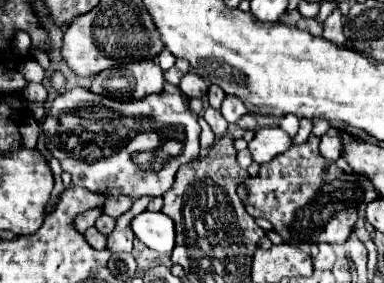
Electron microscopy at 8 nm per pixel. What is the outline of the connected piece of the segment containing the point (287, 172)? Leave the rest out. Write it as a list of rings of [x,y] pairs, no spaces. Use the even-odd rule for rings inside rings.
[[[310,135],[306,143],[292,145],[286,153],[276,155],[270,163],[260,165],[256,177],[248,177],[244,187],[248,199],[244,203],[252,217],[268,219],[284,243],[344,243],[358,219],[360,183],[352,173],[344,173],[334,161],[320,155],[320,139]]]

